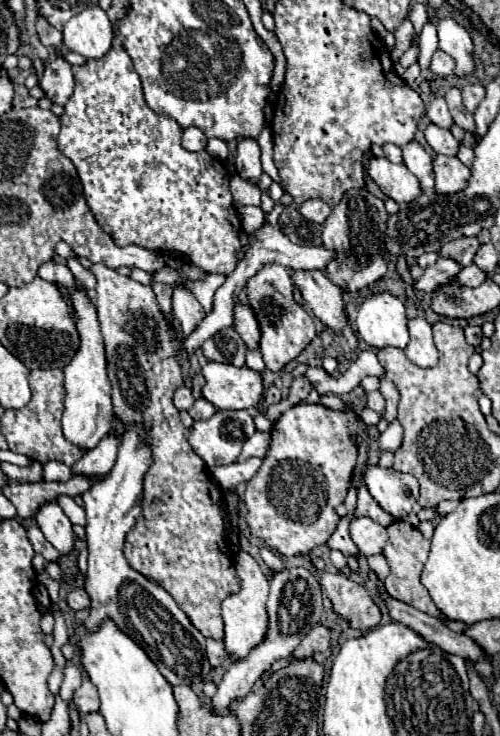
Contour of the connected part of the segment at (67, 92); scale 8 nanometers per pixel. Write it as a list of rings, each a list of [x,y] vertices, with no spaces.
[[[59,54],[51,64],[45,66],[39,86],[45,90],[47,98],[51,98],[53,104],[65,104],[65,100],[69,100],[75,88],[75,80],[71,64],[63,58],[63,54]]]

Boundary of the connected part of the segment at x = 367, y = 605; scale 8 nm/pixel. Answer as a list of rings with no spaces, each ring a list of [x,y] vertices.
[[[325,572],[321,574],[321,586],[333,604],[333,612],[349,622],[351,628],[365,632],[381,622],[379,606],[361,584],[343,575]]]

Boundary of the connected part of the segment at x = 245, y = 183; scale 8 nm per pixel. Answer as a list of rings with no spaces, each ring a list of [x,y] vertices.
[[[235,174],[231,178],[231,194],[237,206],[261,206],[261,190],[257,184],[249,184],[249,180],[241,178],[239,174]]]

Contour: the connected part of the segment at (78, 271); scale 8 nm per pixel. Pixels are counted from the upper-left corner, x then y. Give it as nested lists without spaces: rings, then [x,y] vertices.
[[[77,256],[67,260],[67,266],[76,280],[85,286],[86,290],[96,287],[97,281],[95,276],[81,265]]]

